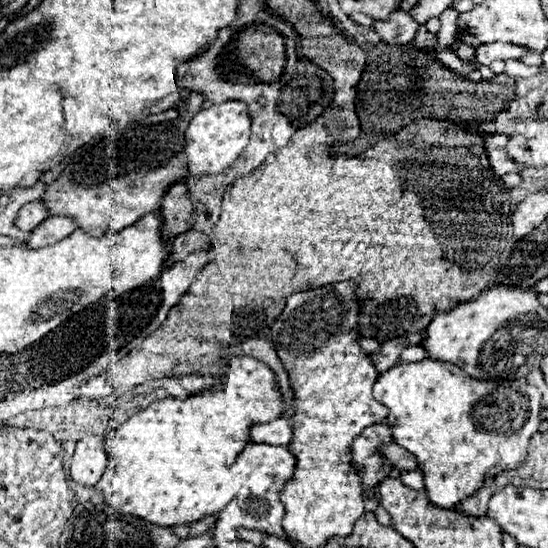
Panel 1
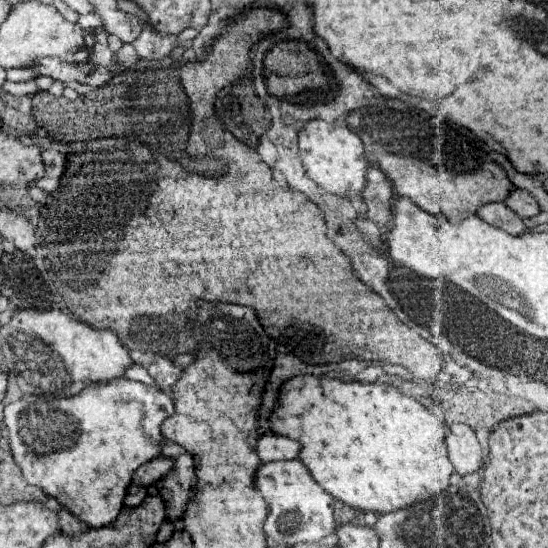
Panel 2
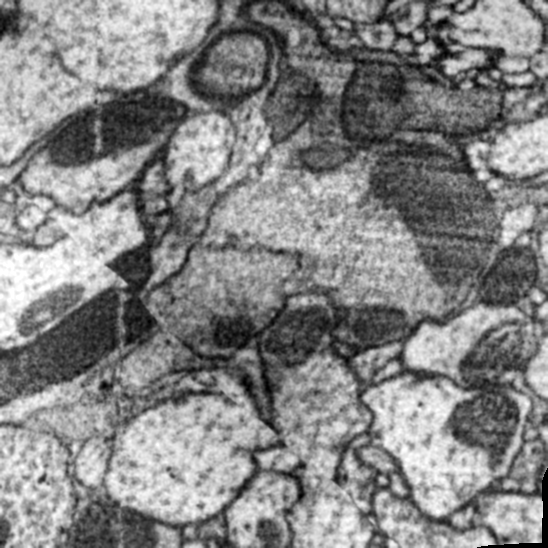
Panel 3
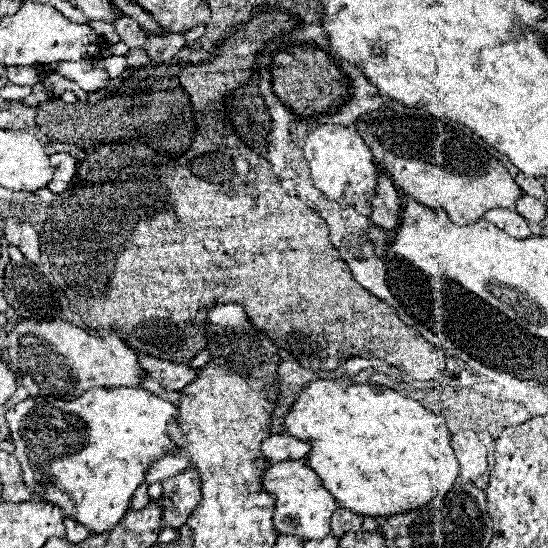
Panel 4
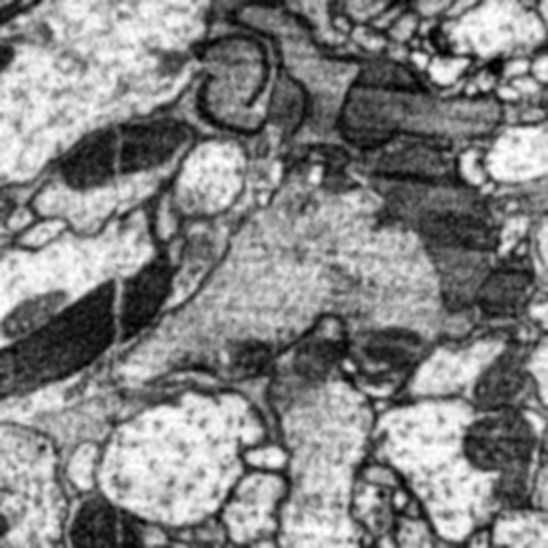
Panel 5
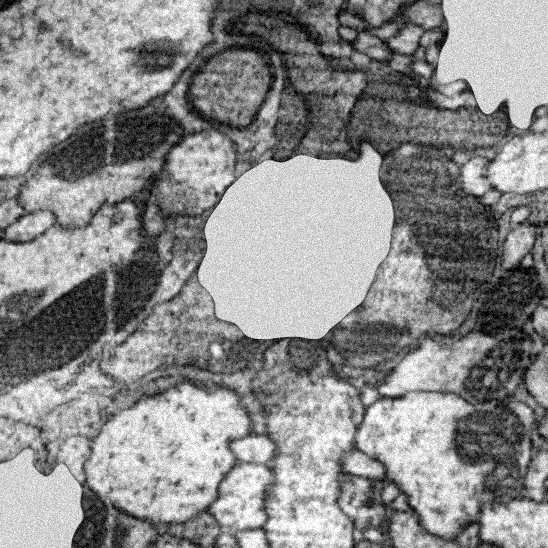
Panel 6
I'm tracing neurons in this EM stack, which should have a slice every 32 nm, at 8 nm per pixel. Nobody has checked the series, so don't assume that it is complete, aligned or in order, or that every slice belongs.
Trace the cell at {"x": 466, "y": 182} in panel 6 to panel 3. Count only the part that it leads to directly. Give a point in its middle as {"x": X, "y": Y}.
{"x": 475, "y": 155}

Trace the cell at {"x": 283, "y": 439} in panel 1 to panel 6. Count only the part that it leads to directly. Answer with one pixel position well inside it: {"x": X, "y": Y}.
{"x": 258, "y": 449}

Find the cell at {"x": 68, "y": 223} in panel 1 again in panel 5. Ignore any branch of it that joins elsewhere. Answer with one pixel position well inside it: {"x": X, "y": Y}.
{"x": 35, "y": 237}

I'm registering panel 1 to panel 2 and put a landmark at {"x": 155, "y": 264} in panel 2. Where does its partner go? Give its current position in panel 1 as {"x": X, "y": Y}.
{"x": 390, "y": 249}

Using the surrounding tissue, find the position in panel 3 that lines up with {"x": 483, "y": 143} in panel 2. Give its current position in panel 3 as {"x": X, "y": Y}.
{"x": 52, "y": 133}

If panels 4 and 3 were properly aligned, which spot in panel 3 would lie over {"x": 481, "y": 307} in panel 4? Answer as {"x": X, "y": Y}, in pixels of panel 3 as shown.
{"x": 78, "y": 317}

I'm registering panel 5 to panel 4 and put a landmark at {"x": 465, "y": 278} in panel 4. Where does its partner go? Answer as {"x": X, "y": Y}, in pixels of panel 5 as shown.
{"x": 90, "y": 286}

